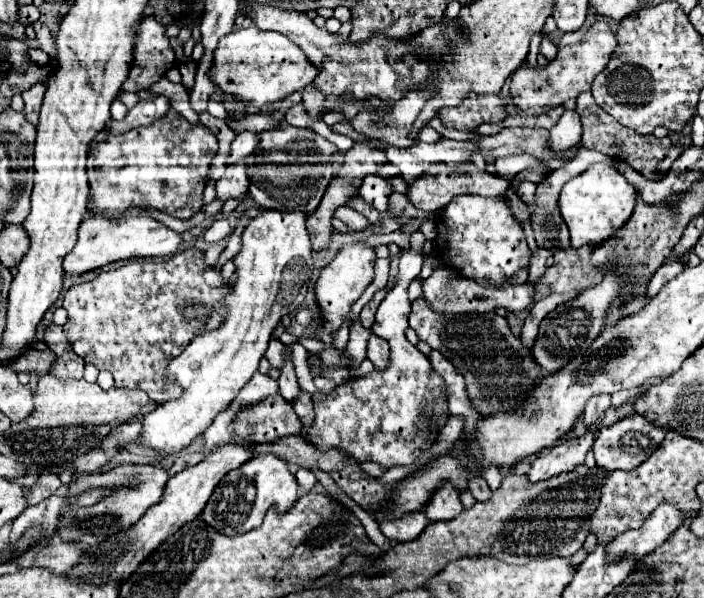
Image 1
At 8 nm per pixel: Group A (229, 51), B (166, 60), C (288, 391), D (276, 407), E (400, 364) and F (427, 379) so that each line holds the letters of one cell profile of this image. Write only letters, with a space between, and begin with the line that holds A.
A
B
C
D
E F

